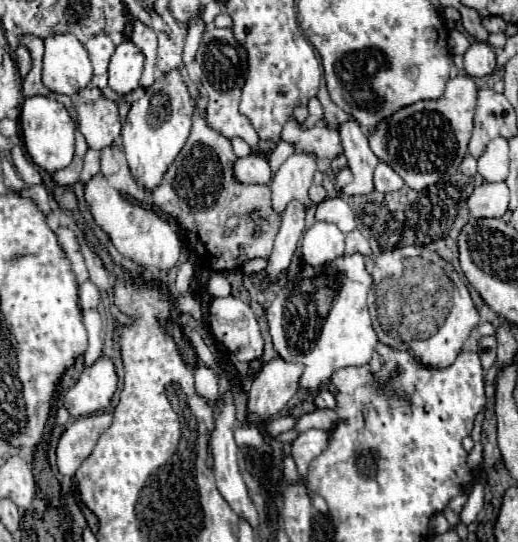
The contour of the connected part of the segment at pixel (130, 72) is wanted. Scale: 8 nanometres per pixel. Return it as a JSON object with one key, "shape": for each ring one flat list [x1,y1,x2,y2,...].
{"shape":[[122,41,110,59,108,87,116,95,126,95,138,89,144,61,144,53,132,41]]}

